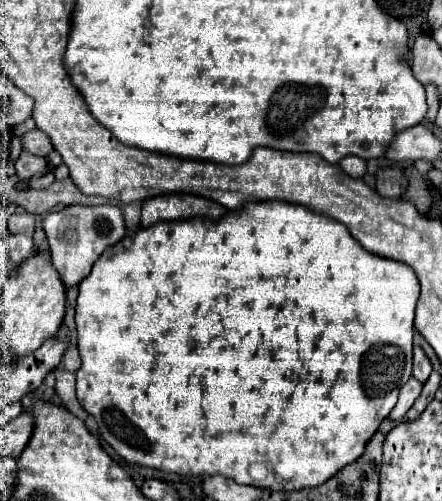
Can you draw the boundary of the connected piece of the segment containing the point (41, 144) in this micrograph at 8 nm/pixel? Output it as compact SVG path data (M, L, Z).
M32 129L32 131L24 133L20 137L20 141L22 141L22 149L28 151L28 153L34 153L34 155L42 155L44 157L44 155L48 155L52 151L50 139L38 129Z

